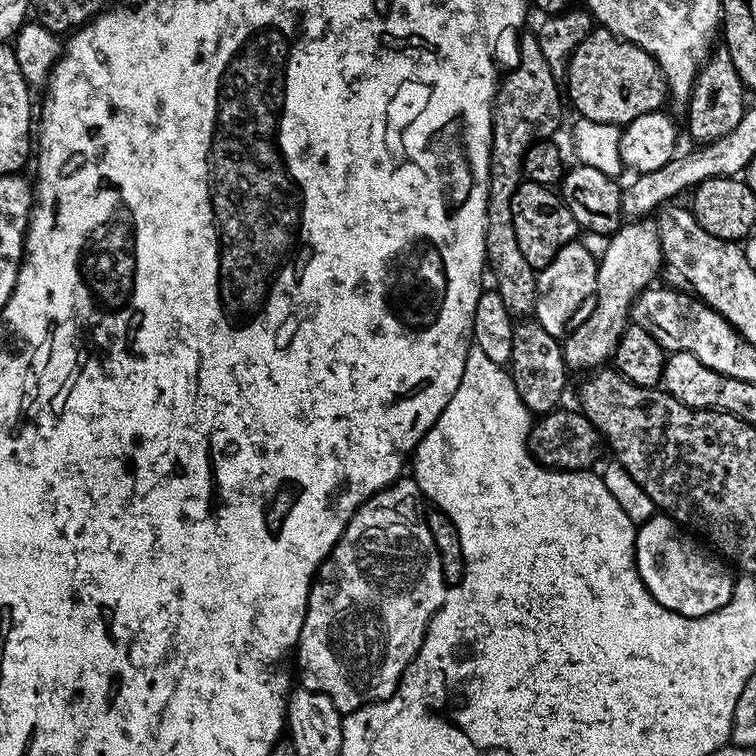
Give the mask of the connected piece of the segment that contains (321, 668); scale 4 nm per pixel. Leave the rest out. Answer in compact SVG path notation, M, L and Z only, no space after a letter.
M401 478L395 484L390 485L389 488L375 492L352 515L350 522L344 527L340 540L333 546L331 557L320 565L313 579L312 590L308 593L306 618L302 622L302 630L300 631L300 641L296 643L294 668L295 671L296 668L300 671L299 687L309 688L315 692L326 694L326 698L330 698L330 702L334 702L334 706L341 714L356 712L362 705L372 704L375 700L390 699L396 689L396 683L400 681L400 675L406 671L408 665L411 664L413 658L418 654L428 629L428 623L432 621L432 616L444 605L446 585L444 575L442 574L442 566L438 558L438 550L434 546L434 538L430 538L425 509L420 509L420 504L422 505L420 488L417 486L415 479L412 478Z

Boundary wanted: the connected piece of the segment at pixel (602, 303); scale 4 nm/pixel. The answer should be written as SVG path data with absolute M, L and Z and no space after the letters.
M651 219L625 223L607 237L605 244L608 245L605 246L604 253L599 253L598 256L597 288L594 293L596 311L590 320L573 327L562 340L564 363L572 370L599 369L611 357L620 341L620 334L626 327L634 301L655 281L652 279L655 278L656 271L662 268L660 231Z

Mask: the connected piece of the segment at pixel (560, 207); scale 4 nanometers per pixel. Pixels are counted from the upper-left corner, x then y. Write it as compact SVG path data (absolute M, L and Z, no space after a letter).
M524 180L512 199L514 232L518 234L518 246L526 257L526 262L534 269L542 269L554 259L555 255L568 243L575 241L580 231L580 223L570 214L559 191L546 185L538 185Z

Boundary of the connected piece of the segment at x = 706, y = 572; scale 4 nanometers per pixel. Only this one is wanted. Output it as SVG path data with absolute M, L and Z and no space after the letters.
M655 514L637 527L636 569L646 590L650 590L663 608L680 616L695 618L709 616L730 602L734 575L733 569L719 555L709 551L699 539L691 538L696 539L672 517Z

